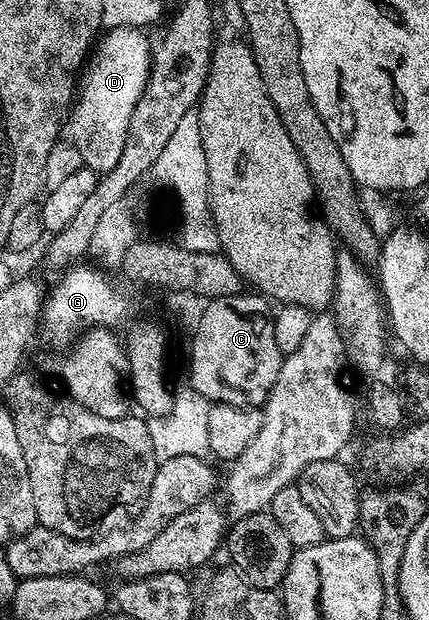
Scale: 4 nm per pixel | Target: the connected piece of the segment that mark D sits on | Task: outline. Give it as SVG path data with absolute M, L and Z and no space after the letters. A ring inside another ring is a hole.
M113 27L106 33L78 76L77 94L69 112L69 141L81 153L84 167L96 173L113 169L121 158L130 118L150 77L153 50L152 41L138 27Z

